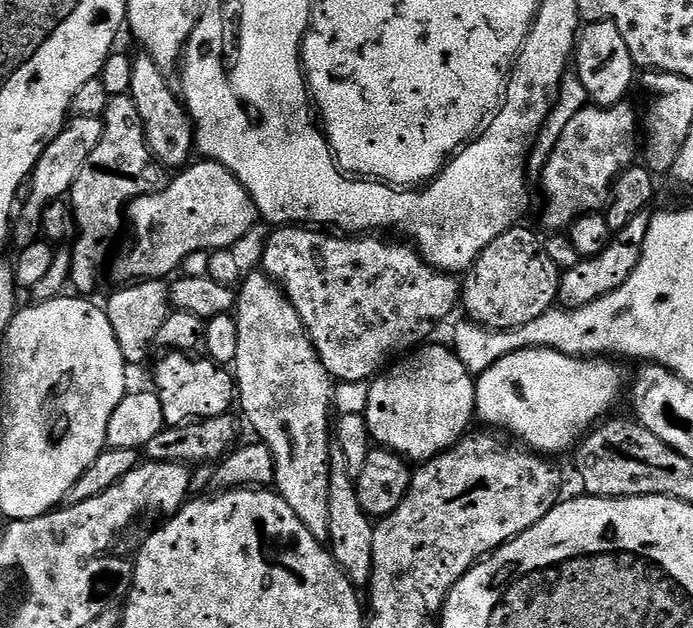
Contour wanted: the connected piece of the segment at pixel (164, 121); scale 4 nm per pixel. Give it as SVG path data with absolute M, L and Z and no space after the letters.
M146 54L139 55L131 57L132 73L127 95L131 96L134 106L138 106L138 118L142 118L146 142L153 160L165 170L183 169L194 156L192 117L188 115L188 109L184 107L177 89L168 85L169 77L160 71L154 58Z

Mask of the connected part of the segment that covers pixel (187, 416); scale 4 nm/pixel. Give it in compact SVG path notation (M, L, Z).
M164 354L168 356L164 356L161 358L160 361L156 364L156 385L154 385L154 391L156 396L162 402L162 414L164 415L164 422L165 425L171 426L174 424L191 424L194 420L205 420L206 418L214 418L215 416L223 416L225 413L229 411L228 408L231 406L233 407L234 401L237 399L238 393L236 391L236 382L233 376L233 373L229 371L227 367L215 364L212 360L208 358L202 358L202 360L192 360L196 358L189 358L187 355L184 354Z

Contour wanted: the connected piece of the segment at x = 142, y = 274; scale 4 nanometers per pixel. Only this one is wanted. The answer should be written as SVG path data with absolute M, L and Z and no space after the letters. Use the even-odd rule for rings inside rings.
M205 159L200 162L204 164L196 163L189 163L179 174L173 175L159 192L149 192L146 196L138 196L128 205L126 235L123 237L124 249L116 260L116 276L120 282L171 277L177 271L175 268L183 260L190 259L195 252L207 253L209 250L231 249L236 246L232 244L238 243L255 226L256 220L258 221L256 204L242 186L240 179L230 169L224 168L214 160Z

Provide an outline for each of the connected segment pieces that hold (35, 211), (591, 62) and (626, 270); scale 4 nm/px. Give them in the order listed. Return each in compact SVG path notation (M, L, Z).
M73 115L49 142L46 150L42 150L42 158L38 158L36 169L30 177L29 200L22 204L24 213L15 217L10 228L10 240L11 243L16 243L17 249L30 246L41 239L40 219L46 206L55 200L65 199L71 193L78 174L82 174L82 166L86 166L90 154L94 154L94 146L102 142L103 133L104 122L101 117Z
M599 20L593 24L585 23L576 37L574 53L574 74L586 86L589 101L597 108L612 108L625 99L632 88L632 79L638 76L638 69L626 42L622 30L609 20Z
M647 211L640 212L632 218L624 228L619 229L618 238L613 239L606 250L597 256L581 258L578 266L570 266L560 273L559 307L585 308L590 302L598 302L606 294L618 290L638 270L638 262L642 258L642 250L646 242L646 230L650 230L652 216Z

